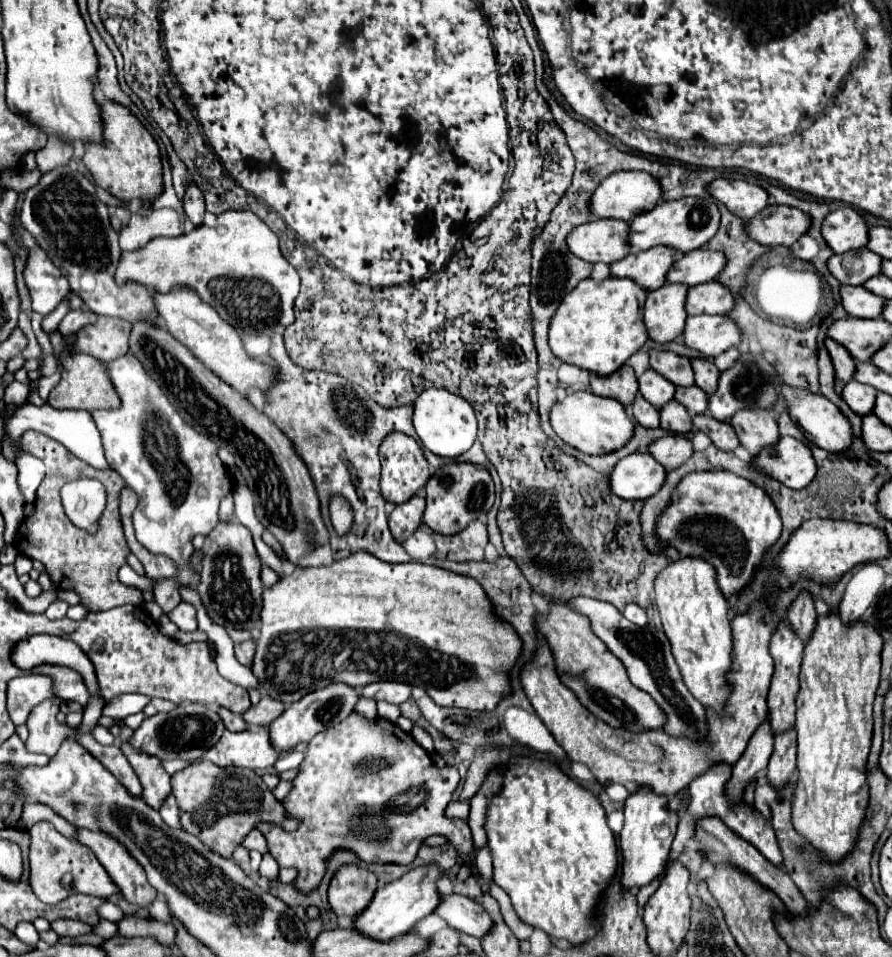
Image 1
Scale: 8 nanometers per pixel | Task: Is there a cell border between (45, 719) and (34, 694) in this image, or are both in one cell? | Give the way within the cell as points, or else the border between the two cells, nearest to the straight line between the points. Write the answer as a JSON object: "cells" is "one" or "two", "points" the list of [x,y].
{"cells":"two","points":[[26,724],[27,719],[31,714],[31,711],[37,705],[39,705],[39,703],[42,703],[44,700],[47,700],[50,697],[54,697]]}

